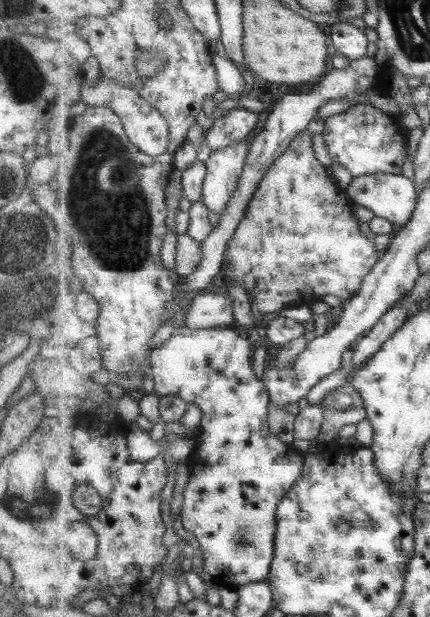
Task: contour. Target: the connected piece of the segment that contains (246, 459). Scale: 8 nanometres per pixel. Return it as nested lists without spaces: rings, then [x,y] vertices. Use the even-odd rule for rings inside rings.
[[[179,325],[171,337],[150,354],[150,374],[155,381],[155,392],[160,397],[177,395],[188,404],[196,404],[203,413],[196,436],[202,444],[195,450],[194,457],[186,462],[190,477],[183,491],[185,500],[180,513],[181,529],[199,545],[204,555],[204,571],[215,582],[237,590],[245,584],[268,581],[275,557],[278,506],[301,479],[306,452],[271,434],[268,426],[270,392],[254,373],[255,351],[251,338],[242,338],[232,328],[191,329]]]

